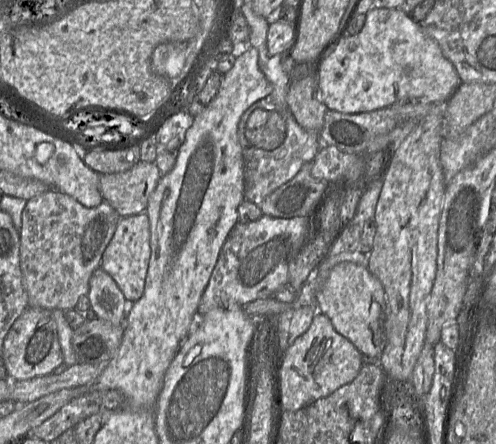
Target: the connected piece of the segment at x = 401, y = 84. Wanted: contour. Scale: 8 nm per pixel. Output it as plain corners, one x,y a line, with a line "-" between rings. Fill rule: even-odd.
373,6
363,28
356,35
345,35
317,67
321,99
330,110
354,114
370,112
400,101
429,101
445,104
462,83
452,63
445,58
438,43
400,8

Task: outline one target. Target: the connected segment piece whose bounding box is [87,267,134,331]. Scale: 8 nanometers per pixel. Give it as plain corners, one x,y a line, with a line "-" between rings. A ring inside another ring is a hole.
101,267
90,277
87,296
98,318
124,326
125,331
125,322
134,302
125,298
115,280

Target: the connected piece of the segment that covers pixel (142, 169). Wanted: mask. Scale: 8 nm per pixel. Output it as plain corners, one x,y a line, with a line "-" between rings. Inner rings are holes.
140,160
131,169
113,174
100,174
99,189
121,217
146,212
148,199
162,173
155,162

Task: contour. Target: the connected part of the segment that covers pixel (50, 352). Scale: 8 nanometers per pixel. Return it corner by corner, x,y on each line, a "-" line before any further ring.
28,306
5,337
2,357
11,380
26,380
54,373
64,361
52,310

